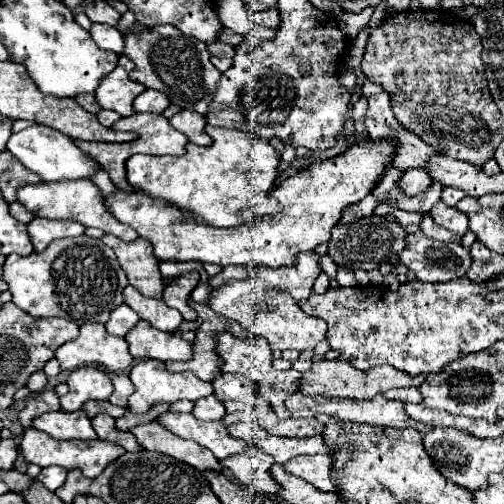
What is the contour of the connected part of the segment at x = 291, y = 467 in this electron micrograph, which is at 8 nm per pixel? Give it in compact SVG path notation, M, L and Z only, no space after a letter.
M297 456L297 460L289 460L283 466L289 474L299 476L313 484L315 488L323 492L335 492L337 486L331 480L331 468L333 468L333 458L331 456Z

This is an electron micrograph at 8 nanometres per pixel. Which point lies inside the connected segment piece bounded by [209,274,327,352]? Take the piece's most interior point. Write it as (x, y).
(260, 308)

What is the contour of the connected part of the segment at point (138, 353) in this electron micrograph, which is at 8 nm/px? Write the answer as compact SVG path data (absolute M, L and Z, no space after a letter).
M141 320L125 340L129 342L129 352L135 360L157 358L167 362L193 358L193 342L183 340L177 332L161 332L145 320Z

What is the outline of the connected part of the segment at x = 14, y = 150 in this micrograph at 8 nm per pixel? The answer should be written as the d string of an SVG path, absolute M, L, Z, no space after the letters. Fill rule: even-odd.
M39 124L29 126L17 134L11 134L7 142L7 150L13 156L17 156L17 160L21 160L29 170L39 174L45 182L53 182L61 178L91 178L101 168L95 158L91 158L87 152L75 146L75 140L71 140L69 136L61 134L55 128L39 126Z

